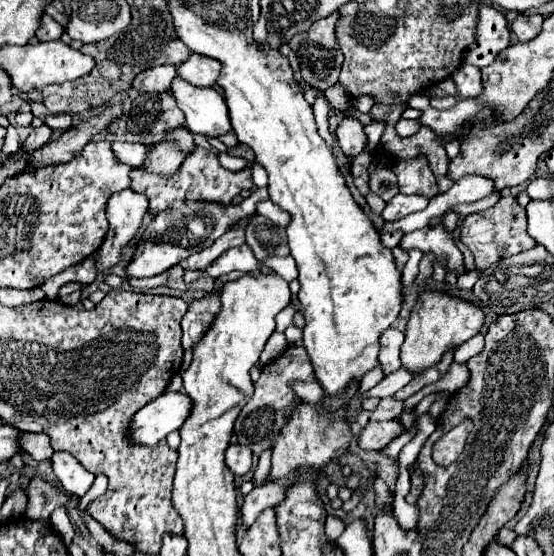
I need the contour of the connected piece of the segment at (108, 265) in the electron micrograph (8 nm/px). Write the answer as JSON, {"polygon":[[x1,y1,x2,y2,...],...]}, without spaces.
{"polygon":[[131,189,115,193,107,203,109,231,99,251,95,253,95,269,99,275,109,275,121,261,123,249,131,243,141,227,141,219,147,211,147,199]]}

